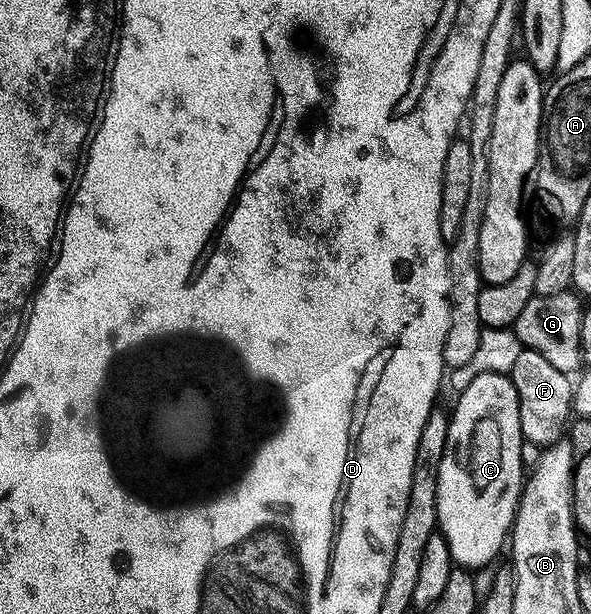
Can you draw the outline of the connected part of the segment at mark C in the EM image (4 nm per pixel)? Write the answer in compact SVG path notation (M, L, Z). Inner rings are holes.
M483 373L472 380L471 385L459 393L457 406L451 409L449 418L449 430L447 431L447 447L443 451L443 459L439 463L439 491L437 492L437 528L447 539L447 547L451 551L454 562L458 566L470 571L477 571L480 565L485 565L488 561L498 560L497 552L501 548L506 548L511 537L513 518L517 515L517 503L521 499L523 488L523 469L521 473L521 424L519 423L519 395L515 391L515 383L503 373Z

